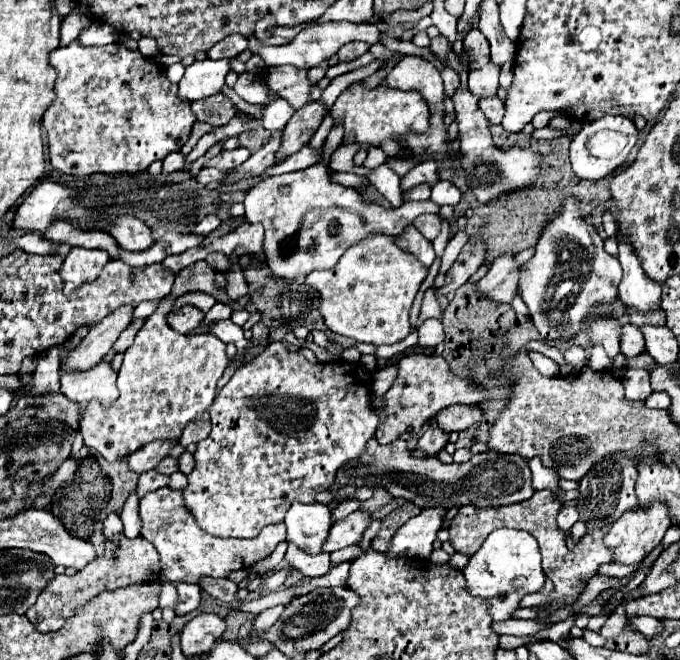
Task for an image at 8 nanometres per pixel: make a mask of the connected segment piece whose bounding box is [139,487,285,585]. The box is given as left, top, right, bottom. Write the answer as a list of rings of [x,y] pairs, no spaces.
[[[157,489],[147,493],[139,505],[139,517],[143,521],[141,537],[151,541],[161,557],[161,573],[171,583],[195,583],[203,577],[227,577],[231,571],[249,569],[259,559],[273,553],[273,549],[285,541],[285,523],[267,525],[261,533],[253,539],[229,539],[229,537],[215,537],[205,533],[195,517],[183,503],[183,493],[177,489]]]

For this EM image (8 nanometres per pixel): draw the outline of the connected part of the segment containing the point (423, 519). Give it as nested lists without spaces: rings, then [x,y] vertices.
[[[429,507],[423,509],[417,517],[409,519],[401,525],[391,539],[387,549],[389,557],[409,557],[409,559],[429,559],[433,551],[433,541],[437,539],[439,529],[443,527],[443,519],[447,509]]]

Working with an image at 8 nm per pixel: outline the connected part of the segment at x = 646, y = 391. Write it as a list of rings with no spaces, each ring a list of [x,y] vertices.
[[[627,369],[623,385],[625,385],[625,397],[633,401],[647,401],[647,397],[653,393],[649,385],[649,373],[645,369]]]

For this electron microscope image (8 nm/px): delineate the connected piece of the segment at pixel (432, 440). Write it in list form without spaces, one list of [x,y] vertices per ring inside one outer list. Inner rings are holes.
[[[429,427],[423,437],[417,443],[417,449],[429,453],[429,455],[437,455],[449,441],[449,433],[443,431],[441,427]]]

